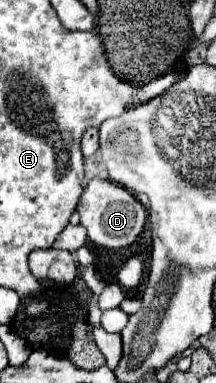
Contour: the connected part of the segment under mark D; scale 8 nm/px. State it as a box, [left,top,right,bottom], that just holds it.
[77,178,147,250]

